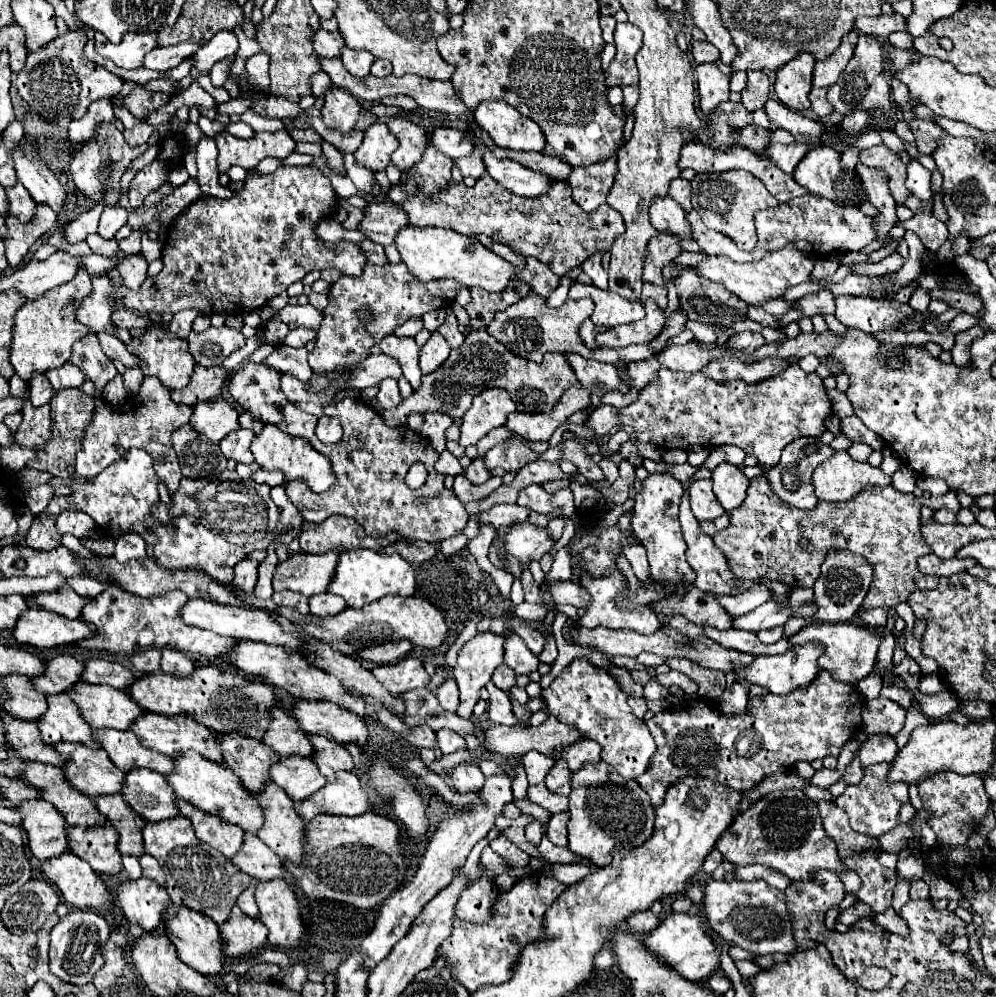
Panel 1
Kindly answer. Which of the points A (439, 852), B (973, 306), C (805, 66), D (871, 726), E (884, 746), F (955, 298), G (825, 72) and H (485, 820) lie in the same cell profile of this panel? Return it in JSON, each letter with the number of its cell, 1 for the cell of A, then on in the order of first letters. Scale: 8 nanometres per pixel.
{"A":1,"B":2,"C":3,"D":4,"E":5,"F":2,"G":6,"H":1}

